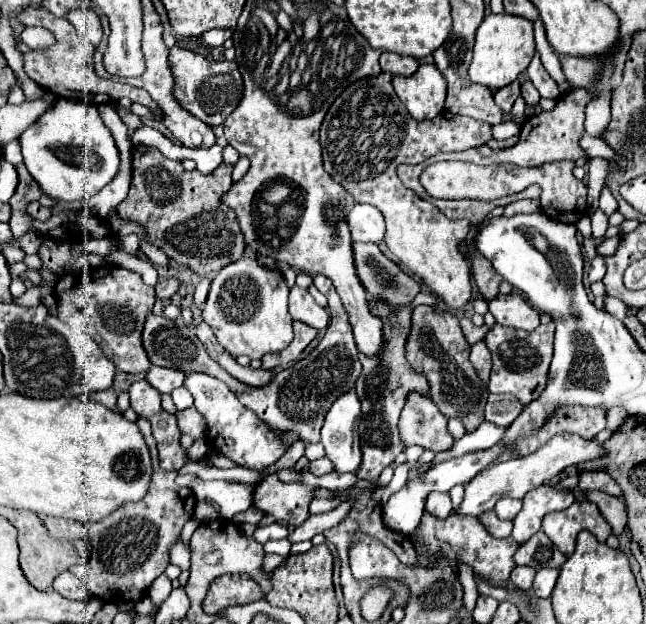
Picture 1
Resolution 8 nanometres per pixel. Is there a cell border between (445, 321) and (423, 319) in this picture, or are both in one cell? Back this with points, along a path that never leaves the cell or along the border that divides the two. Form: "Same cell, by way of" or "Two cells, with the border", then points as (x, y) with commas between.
Same cell, by way of (434, 319)

